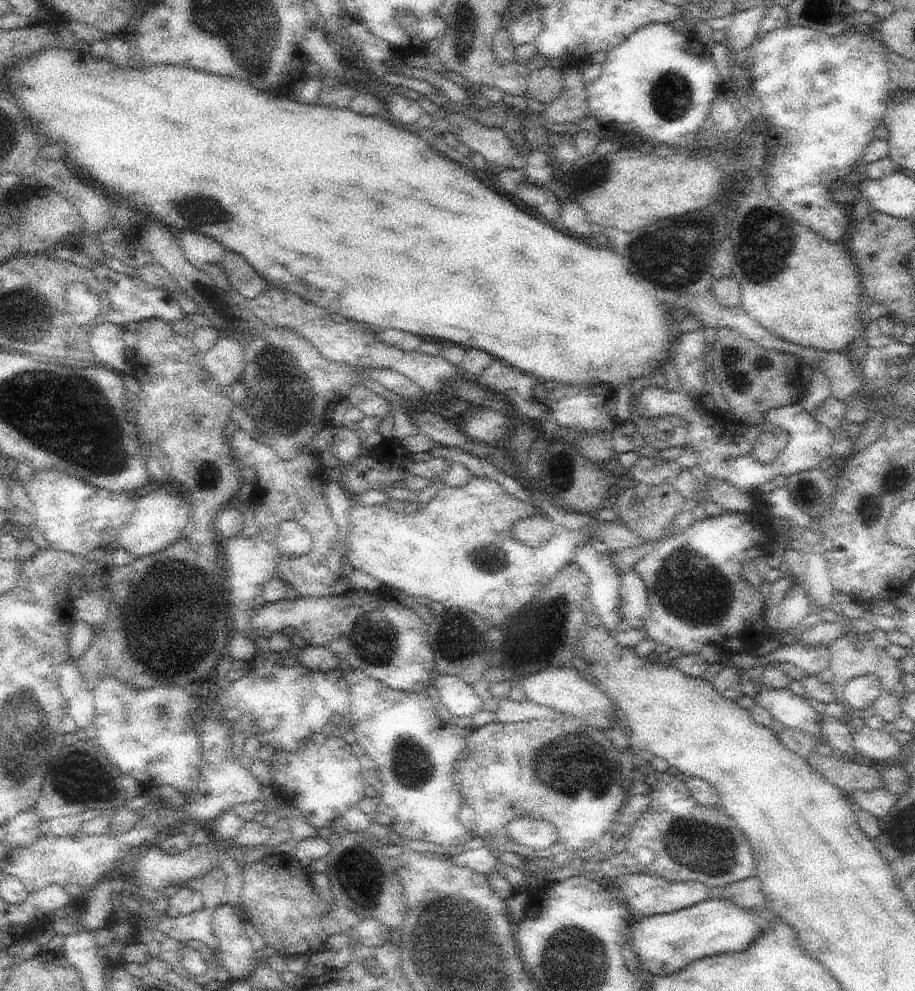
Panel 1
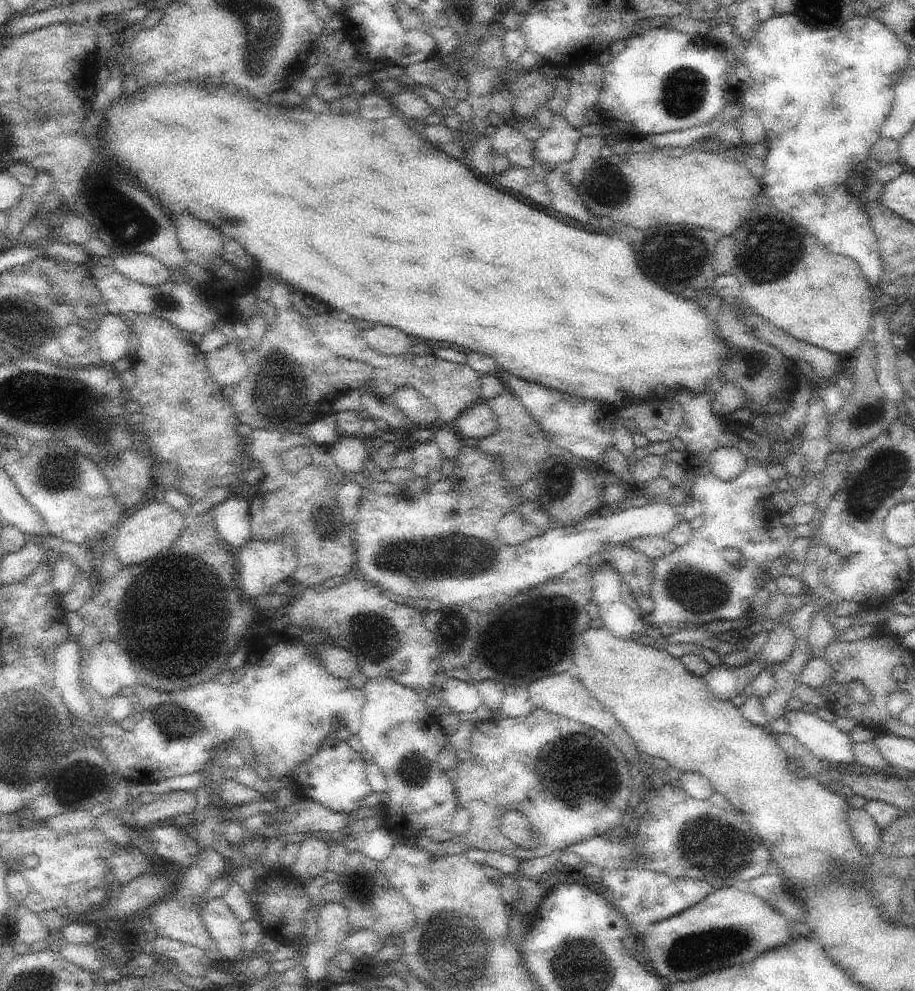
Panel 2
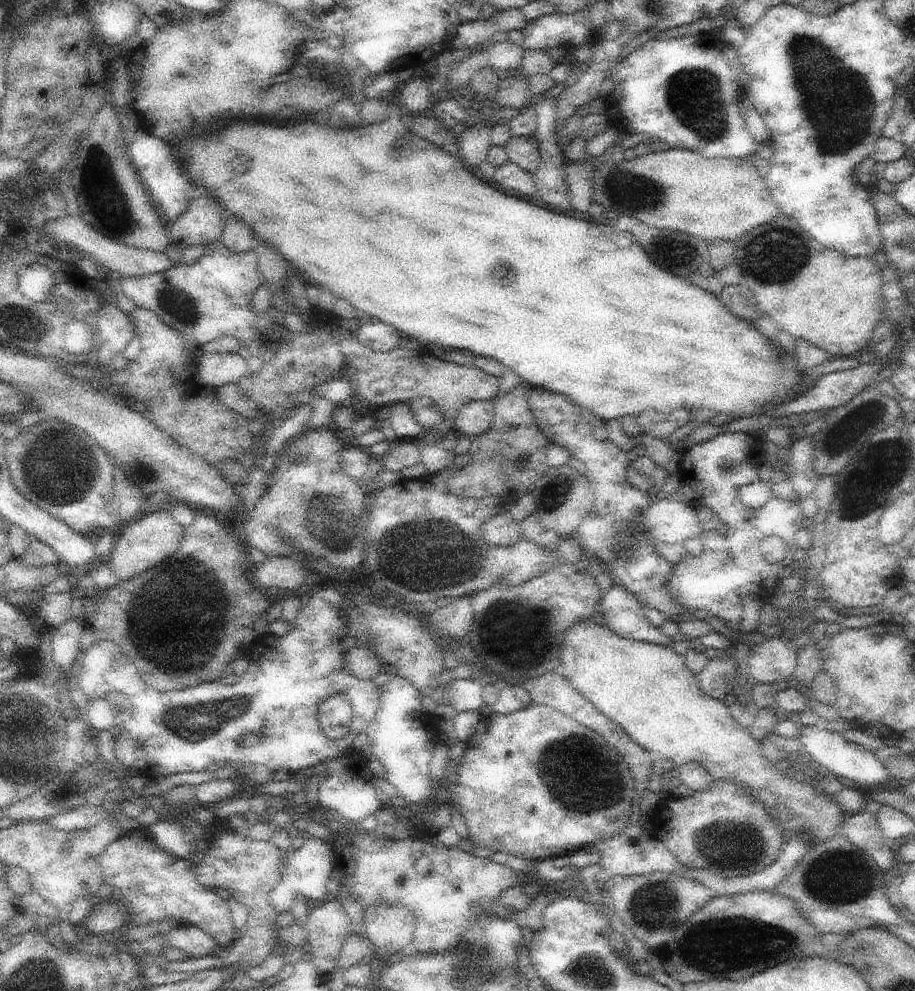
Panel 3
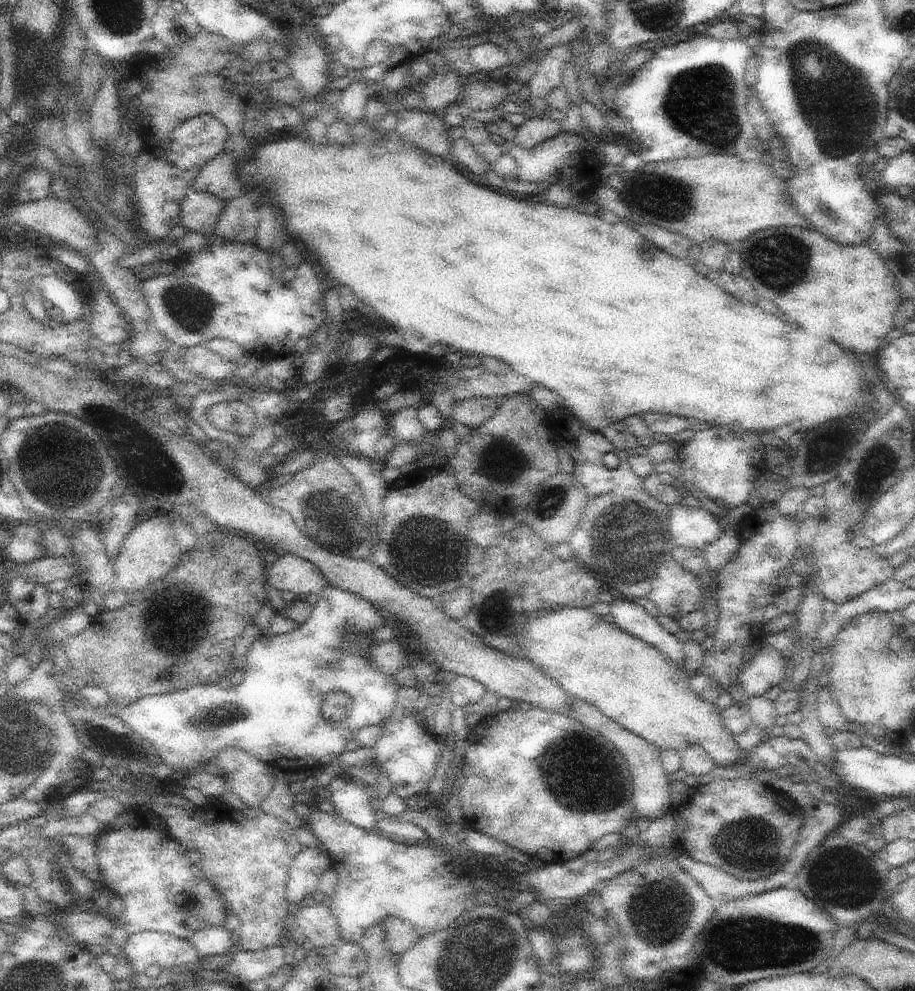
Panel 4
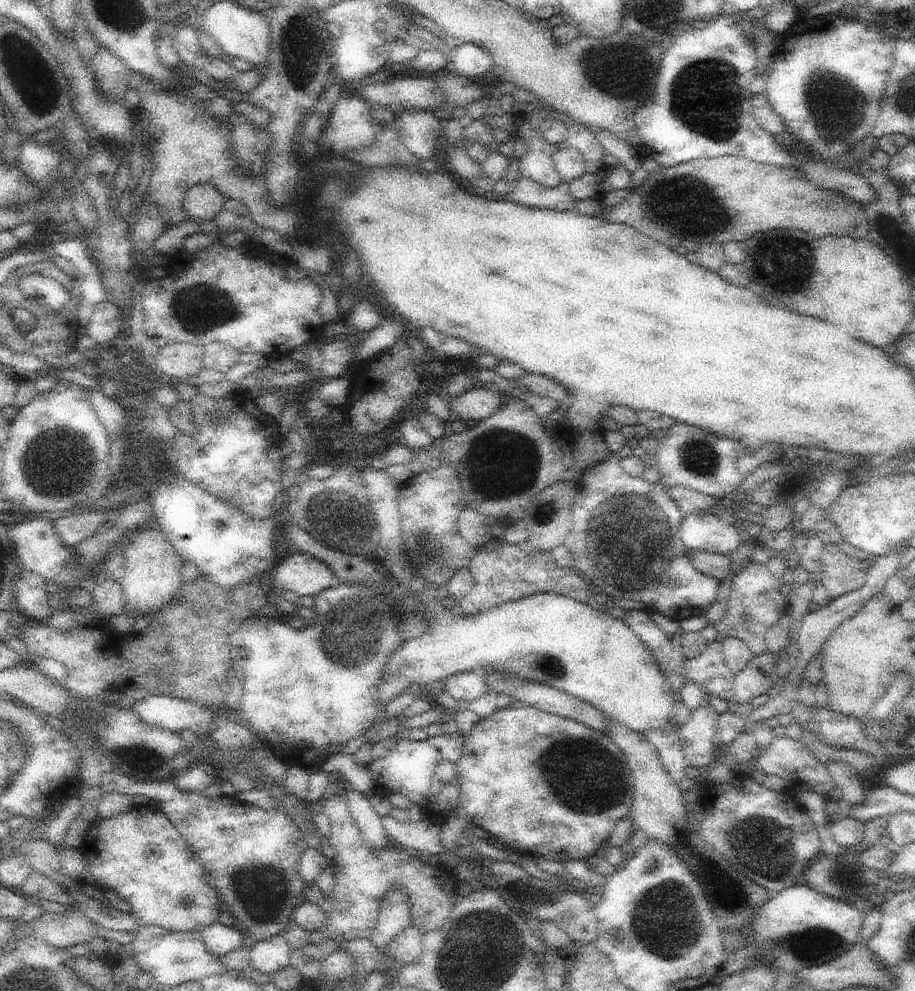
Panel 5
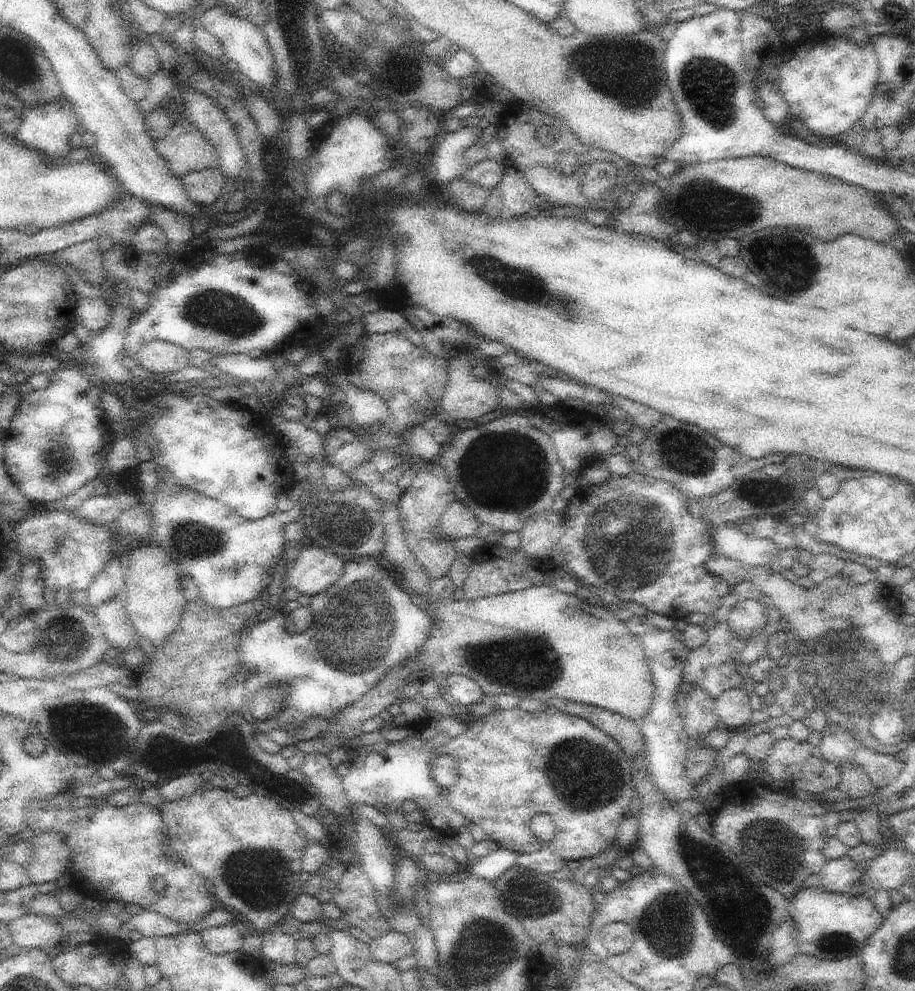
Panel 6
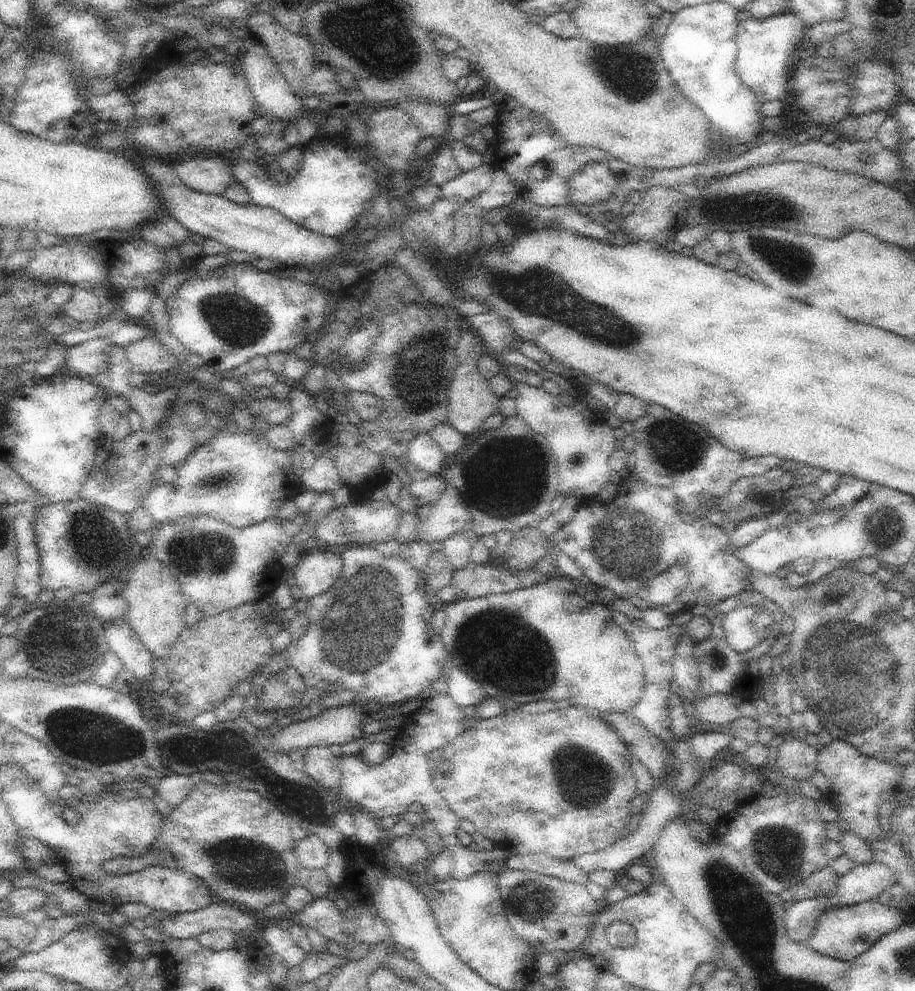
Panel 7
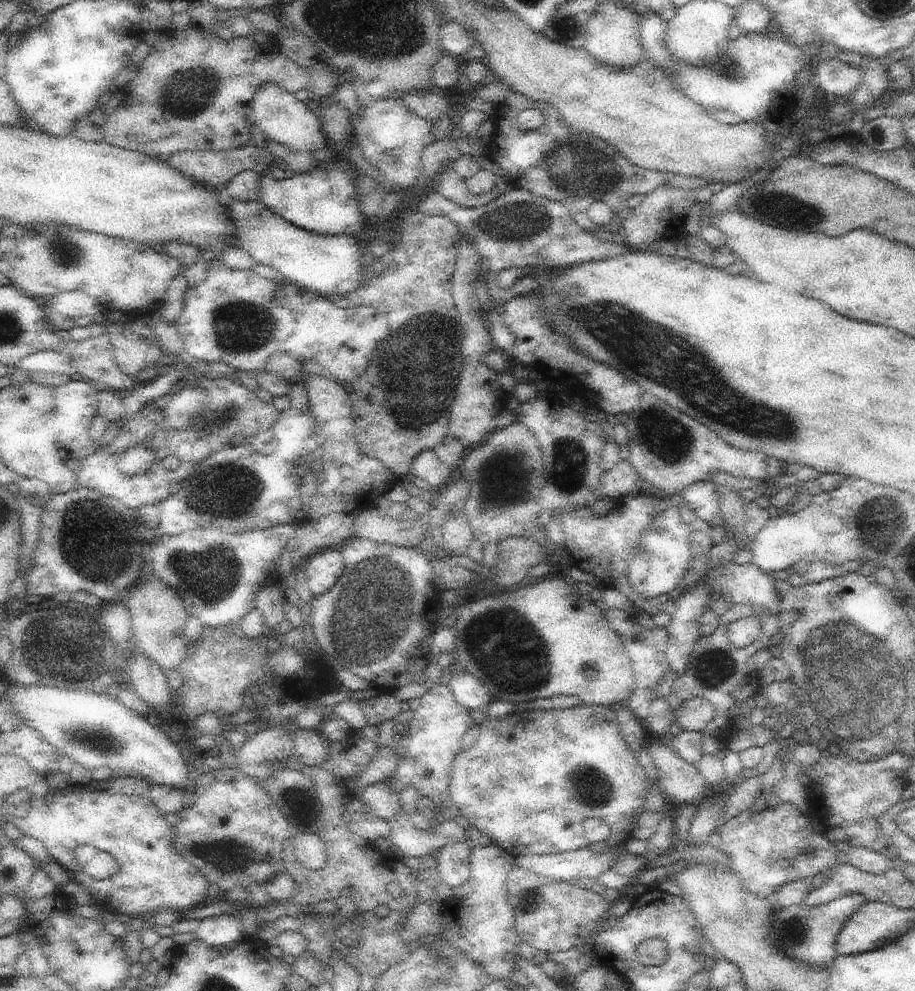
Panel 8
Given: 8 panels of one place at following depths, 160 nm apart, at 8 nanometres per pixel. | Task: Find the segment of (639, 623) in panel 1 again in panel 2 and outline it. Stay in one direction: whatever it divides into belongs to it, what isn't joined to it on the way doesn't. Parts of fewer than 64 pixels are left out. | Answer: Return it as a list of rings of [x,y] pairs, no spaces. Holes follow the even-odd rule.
[[[617,543],[612,550],[603,554],[607,555],[610,566],[614,566],[622,575],[647,620],[655,607],[651,595],[654,561],[623,543]]]

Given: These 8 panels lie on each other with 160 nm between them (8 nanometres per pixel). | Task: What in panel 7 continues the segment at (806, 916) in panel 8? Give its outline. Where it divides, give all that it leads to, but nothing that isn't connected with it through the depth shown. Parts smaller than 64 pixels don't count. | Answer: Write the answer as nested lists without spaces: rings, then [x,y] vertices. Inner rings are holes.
[[[874,859],[868,864],[856,865],[844,875],[828,905],[839,907],[876,900],[881,892],[892,888],[896,883],[899,883],[899,880],[894,870]]]

